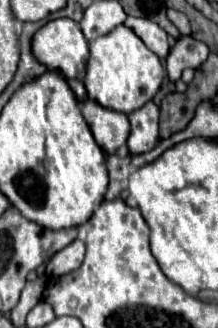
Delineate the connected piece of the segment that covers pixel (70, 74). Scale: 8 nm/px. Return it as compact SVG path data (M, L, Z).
M58 17L48 21L32 37L34 57L50 67L64 73L66 79L82 79L88 61L88 41L76 21Z

